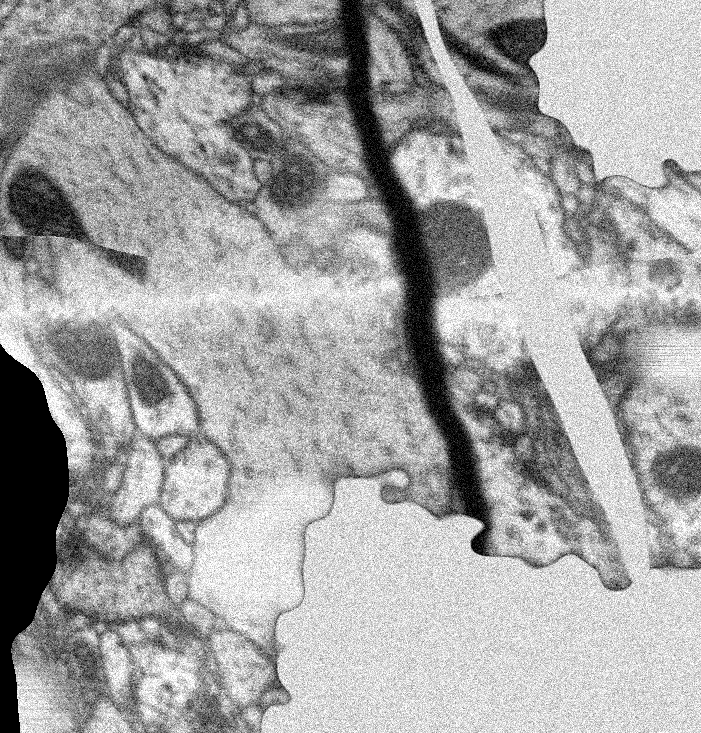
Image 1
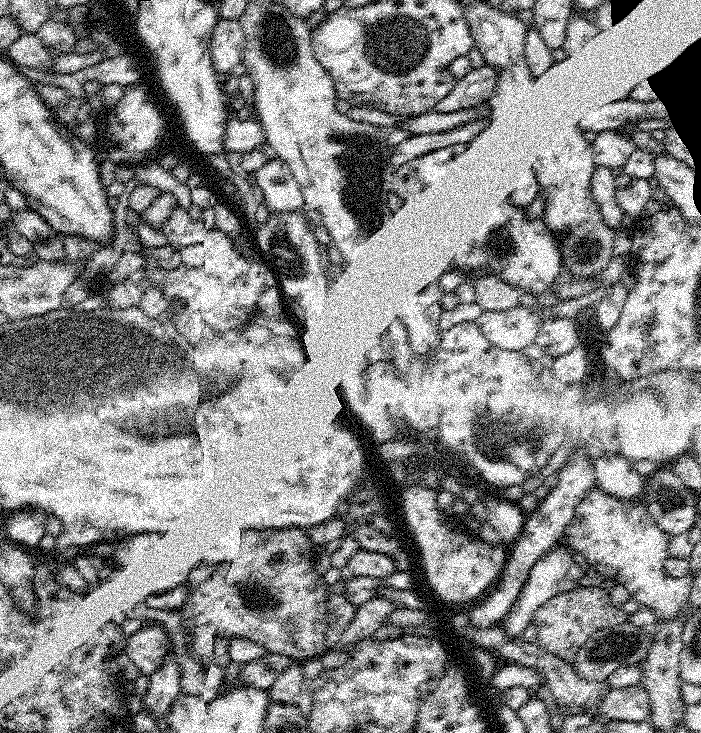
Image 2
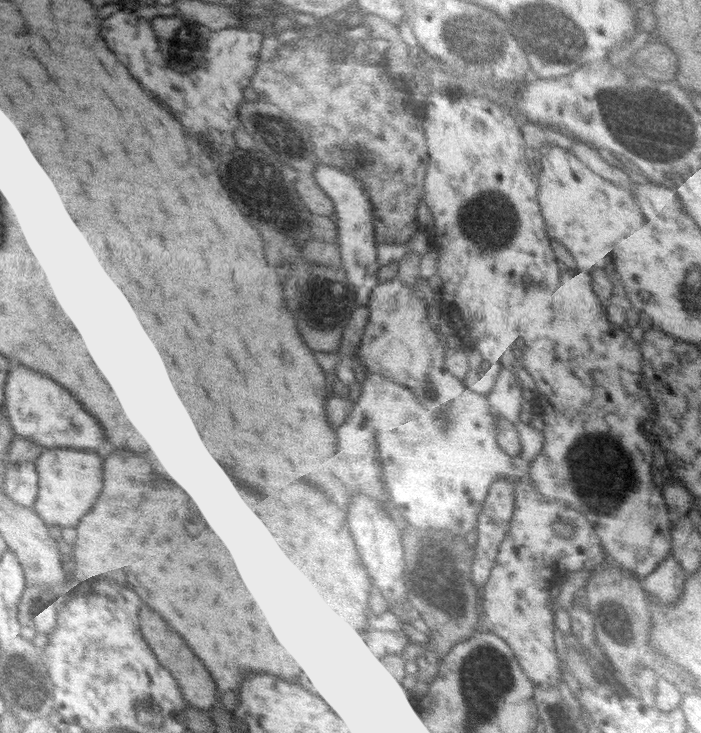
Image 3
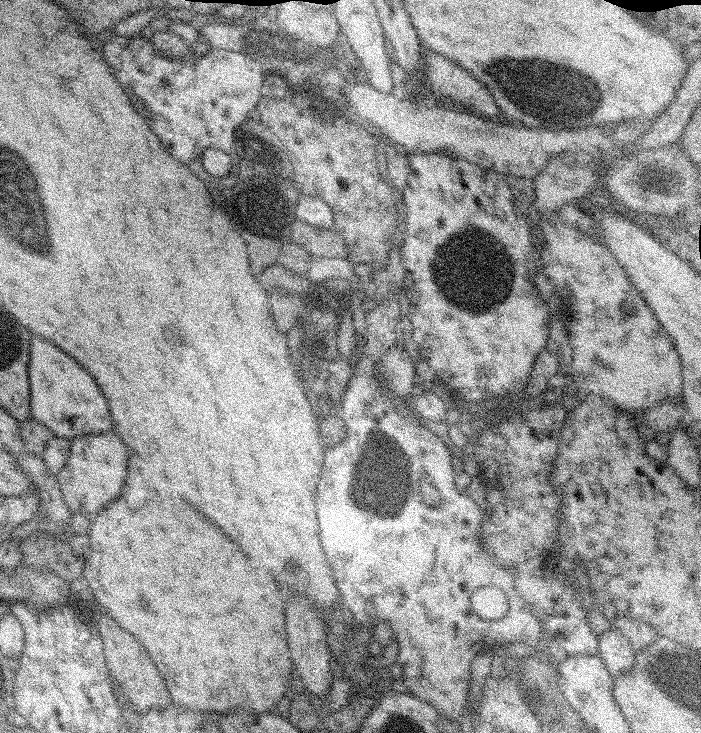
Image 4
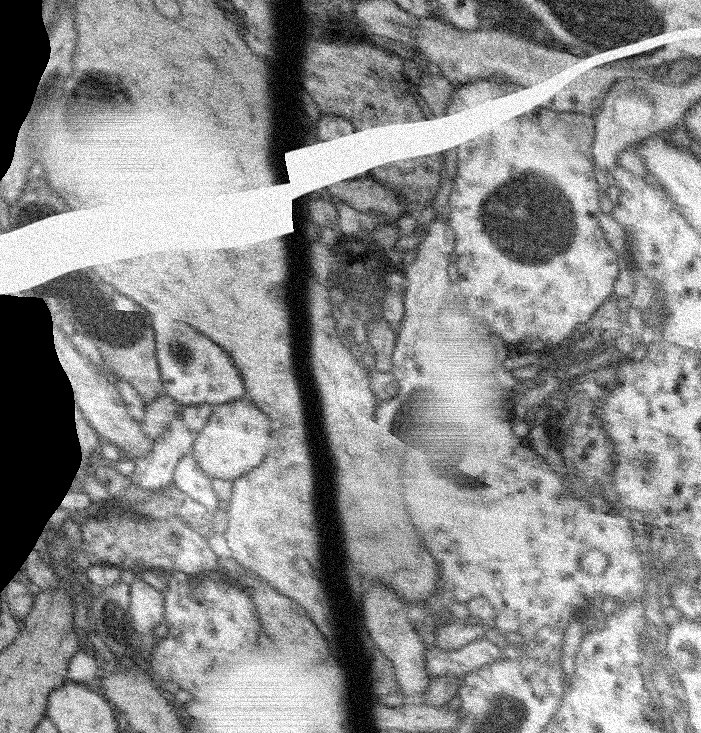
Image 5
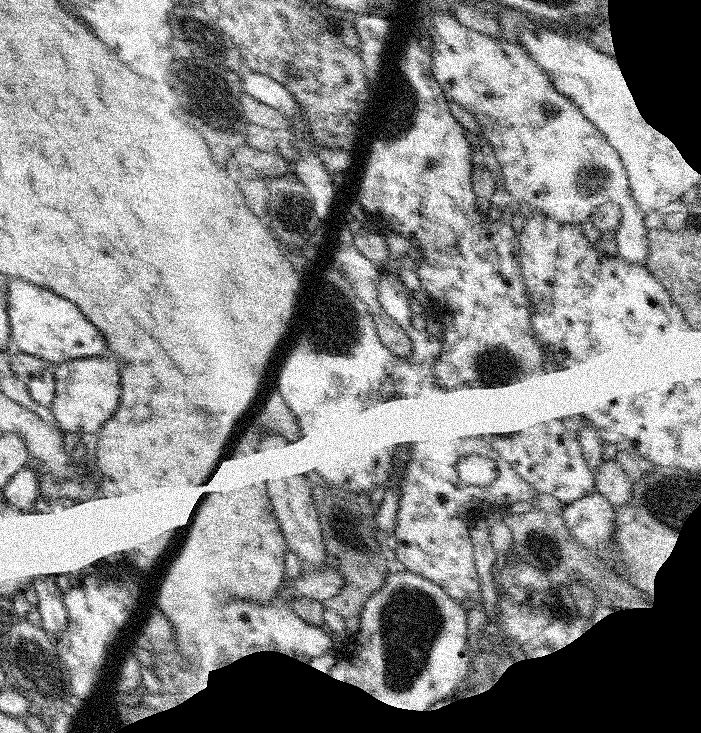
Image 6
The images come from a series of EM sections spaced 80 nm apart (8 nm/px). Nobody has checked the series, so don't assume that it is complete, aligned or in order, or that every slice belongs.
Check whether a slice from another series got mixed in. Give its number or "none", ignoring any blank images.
2

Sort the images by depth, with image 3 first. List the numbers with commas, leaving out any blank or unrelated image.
3, 6, 4, 5, 1

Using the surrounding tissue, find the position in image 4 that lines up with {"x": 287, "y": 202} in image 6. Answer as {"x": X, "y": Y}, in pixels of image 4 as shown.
{"x": 311, "y": 326}

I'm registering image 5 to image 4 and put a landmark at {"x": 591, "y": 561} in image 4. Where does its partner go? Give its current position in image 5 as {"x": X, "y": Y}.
{"x": 657, "y": 504}

